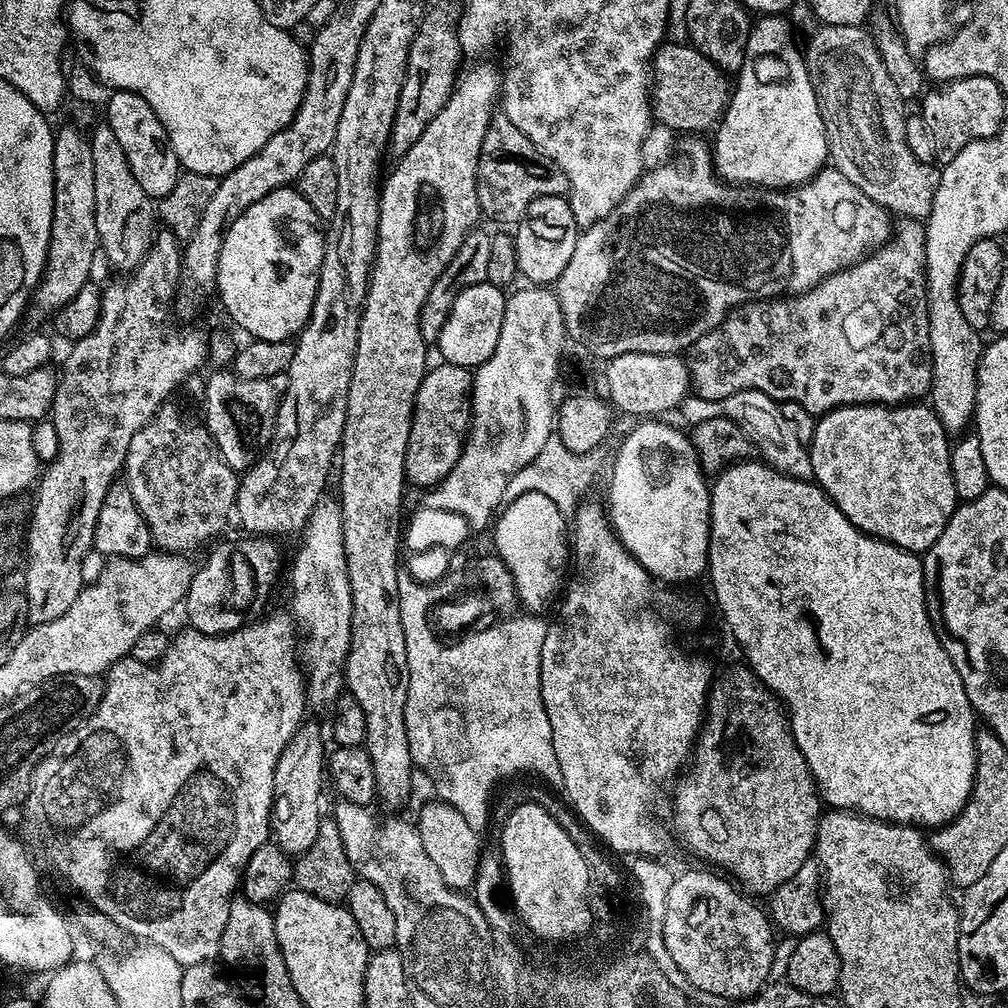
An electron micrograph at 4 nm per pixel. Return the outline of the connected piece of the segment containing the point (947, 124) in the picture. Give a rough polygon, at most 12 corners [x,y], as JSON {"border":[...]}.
{"border":[[985,76],[937,83],[922,114],[937,157],[1005,123],[1005,93]]}

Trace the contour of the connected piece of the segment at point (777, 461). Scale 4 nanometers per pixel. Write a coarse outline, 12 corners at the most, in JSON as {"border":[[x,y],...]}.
{"border":[[758,390],[730,394],[723,415],[769,468],[811,481],[812,453]]}

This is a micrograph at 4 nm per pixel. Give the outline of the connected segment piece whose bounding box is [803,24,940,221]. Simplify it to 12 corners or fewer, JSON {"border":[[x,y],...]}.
{"border":[[828,25],[804,61],[831,163],[923,221],[940,184],[904,137],[872,32]]}

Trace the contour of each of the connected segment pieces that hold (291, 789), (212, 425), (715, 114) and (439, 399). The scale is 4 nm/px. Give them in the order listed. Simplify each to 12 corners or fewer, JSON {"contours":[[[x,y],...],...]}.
{"contours":[[[301,723],[274,772],[270,832],[289,857],[318,838],[324,736]],[[216,370],[202,420],[243,474],[272,443],[285,373],[254,380]],[[691,43],[650,61],[653,117],[704,134],[723,117],[729,77]],[[440,362],[418,386],[409,485],[454,470],[472,425],[473,373]]]}

